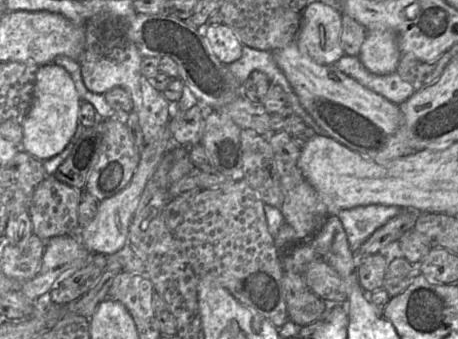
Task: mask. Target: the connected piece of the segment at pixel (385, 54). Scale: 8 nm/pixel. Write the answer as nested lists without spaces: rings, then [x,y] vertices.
[[[374,30],[367,32],[358,58],[371,73],[387,75],[396,71],[401,56],[393,31]]]

